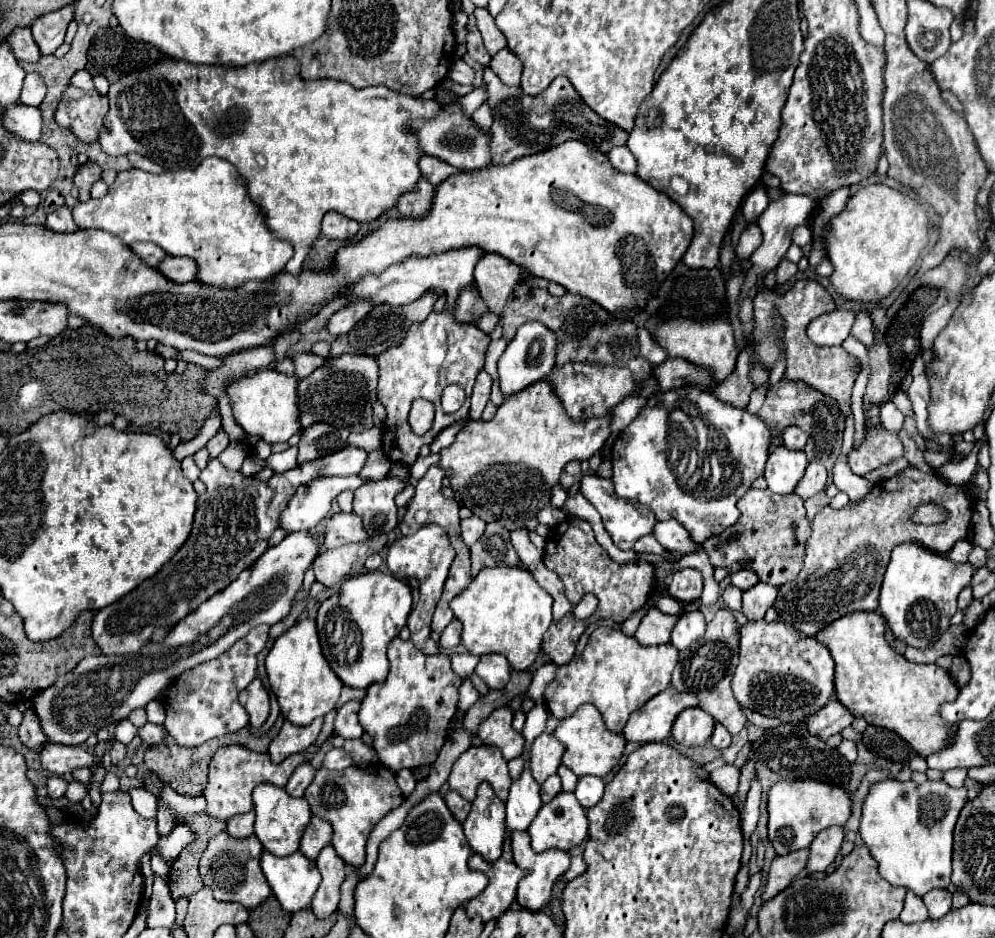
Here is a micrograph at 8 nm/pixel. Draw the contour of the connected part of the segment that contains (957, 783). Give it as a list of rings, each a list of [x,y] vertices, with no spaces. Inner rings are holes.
[[[955,768],[944,773],[943,779],[952,787],[963,787],[967,777],[968,770],[966,768]]]

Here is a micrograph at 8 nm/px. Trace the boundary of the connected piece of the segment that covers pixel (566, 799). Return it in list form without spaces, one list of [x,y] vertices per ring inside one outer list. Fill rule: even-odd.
[[[560,792],[544,804],[528,828],[534,852],[550,848],[570,850],[578,846],[588,834],[588,820],[584,808],[572,792]]]

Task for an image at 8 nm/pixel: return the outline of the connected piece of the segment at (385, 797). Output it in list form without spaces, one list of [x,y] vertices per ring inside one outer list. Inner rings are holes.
[[[350,766],[342,772],[326,772],[318,770],[312,784],[306,790],[306,800],[314,816],[324,818],[332,824],[334,836],[332,846],[336,854],[350,866],[362,866],[366,858],[366,842],[374,826],[394,808],[398,808],[404,800],[398,784],[396,774],[386,766],[368,766],[358,768]],[[396,792],[396,798],[394,798]]]

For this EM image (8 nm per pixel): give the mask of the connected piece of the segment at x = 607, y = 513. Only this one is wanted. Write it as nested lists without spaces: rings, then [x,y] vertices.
[[[586,474],[580,480],[580,494],[600,512],[606,532],[610,534],[612,542],[620,550],[630,550],[640,536],[646,536],[646,534],[652,532],[652,526],[656,522],[654,514],[648,508],[638,508],[634,504],[626,504],[624,500],[618,500],[618,496],[614,494],[614,484],[610,480],[606,480],[606,478],[598,476],[598,474]]]

